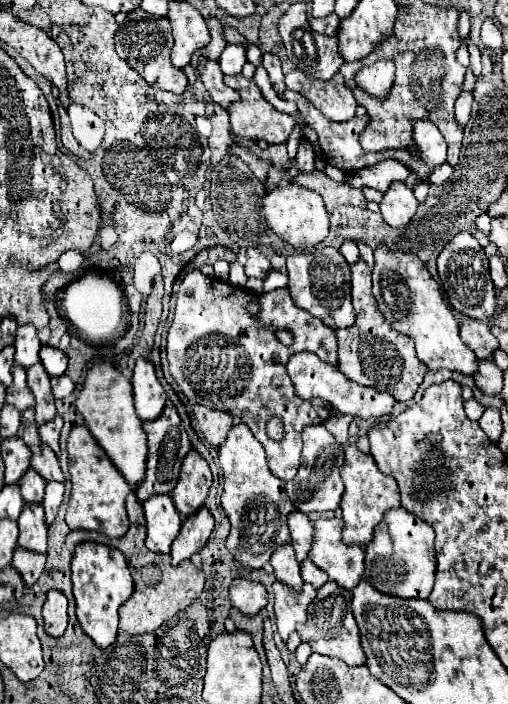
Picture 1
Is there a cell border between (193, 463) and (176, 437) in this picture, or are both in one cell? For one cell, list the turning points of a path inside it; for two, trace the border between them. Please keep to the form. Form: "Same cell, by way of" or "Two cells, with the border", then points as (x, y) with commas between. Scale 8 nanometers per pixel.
Two cells, with the border (171, 495), (172, 490), (174, 490), (176, 484), (178, 483), (182, 462), (184, 461), (184, 458), (188, 455), (188, 452), (193, 447)

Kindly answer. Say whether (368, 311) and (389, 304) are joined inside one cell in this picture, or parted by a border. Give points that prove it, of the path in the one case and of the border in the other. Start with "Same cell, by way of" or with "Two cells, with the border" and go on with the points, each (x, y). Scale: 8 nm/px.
Two cells, with the border (371, 270), (372, 292), (380, 312), (386, 317), (388, 322), (392, 323), (392, 326), (398, 332), (403, 332), (412, 337), (417, 357), (429, 369)

